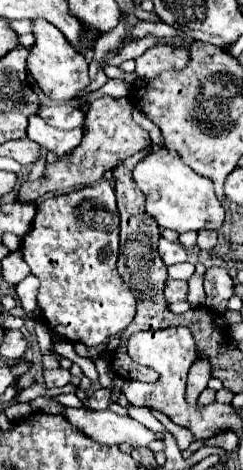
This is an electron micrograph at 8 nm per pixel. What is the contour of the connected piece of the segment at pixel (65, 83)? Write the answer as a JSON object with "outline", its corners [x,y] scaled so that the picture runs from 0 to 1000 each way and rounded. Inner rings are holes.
{"outline":[[[140,43],[132,47],[132,72],[140,72],[140,94],[115,115],[115,153],[165,183],[165,191],[230,217],[280,217],[313,204],[313,196],[346,191],[370,179],[362,166],[362,132],[346,128],[337,115],[313,115],[296,98],[280,98],[280,85],[230,55],[181,47],[181,43]]]}

